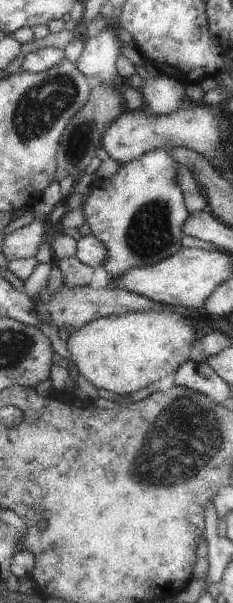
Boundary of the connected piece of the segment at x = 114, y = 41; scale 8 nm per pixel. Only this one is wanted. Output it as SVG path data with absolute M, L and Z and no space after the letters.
M113 23L101 33L84 39L84 50L75 61L85 79L96 83L111 83L118 75L117 59L121 56L121 43Z

